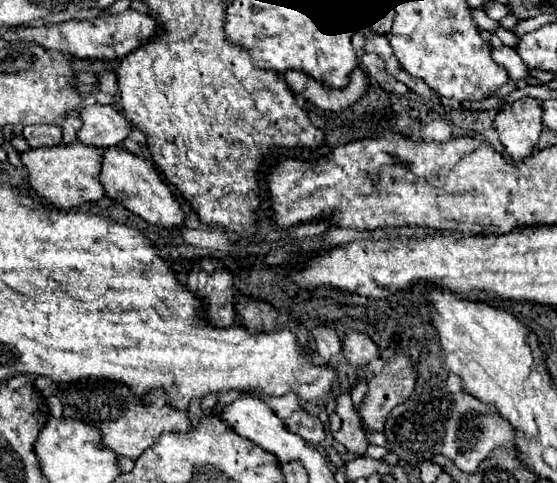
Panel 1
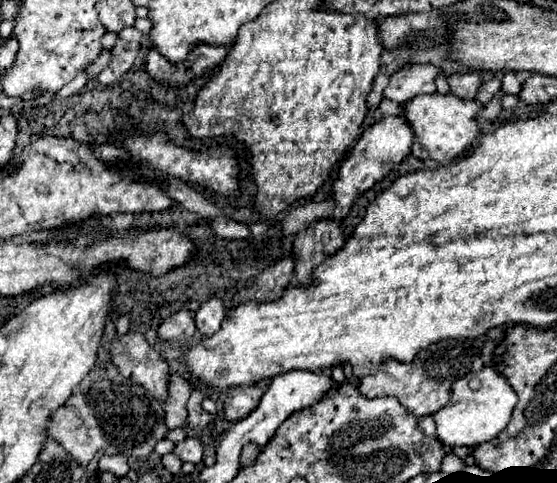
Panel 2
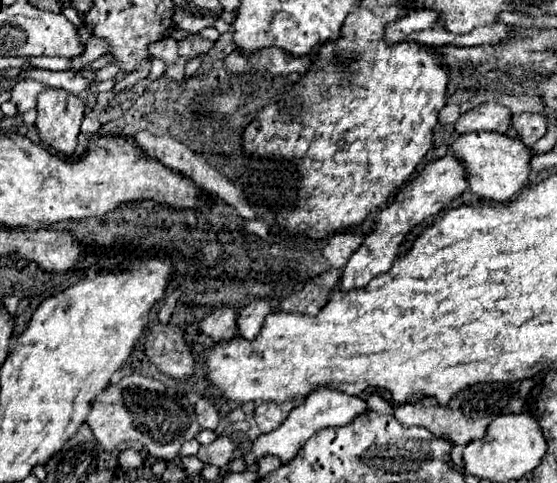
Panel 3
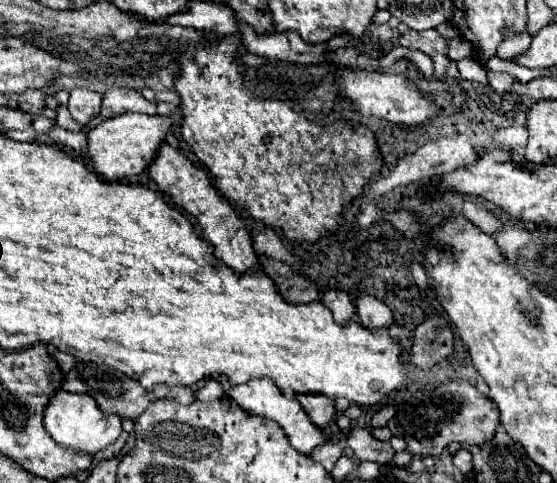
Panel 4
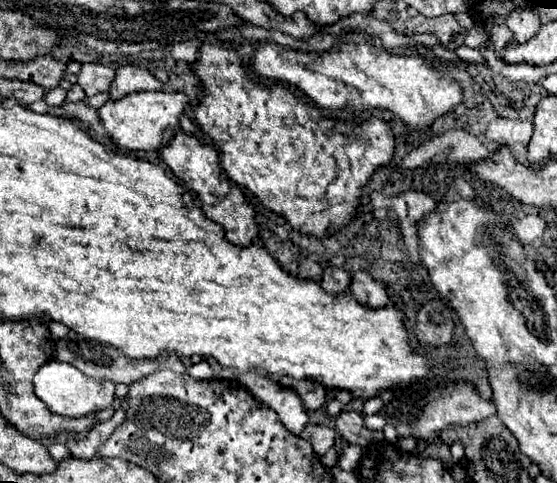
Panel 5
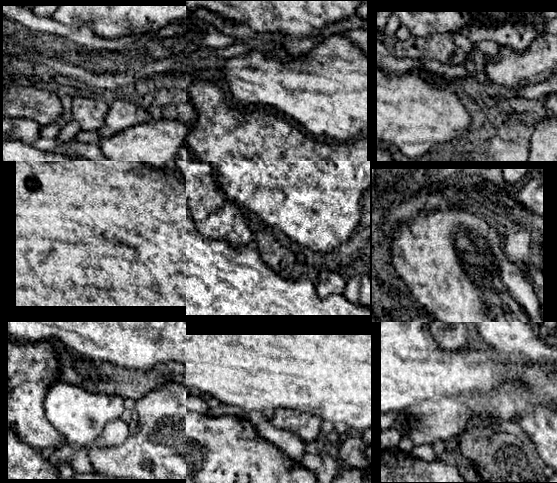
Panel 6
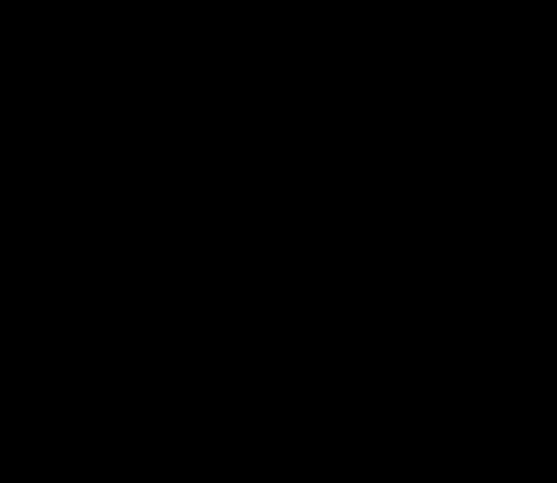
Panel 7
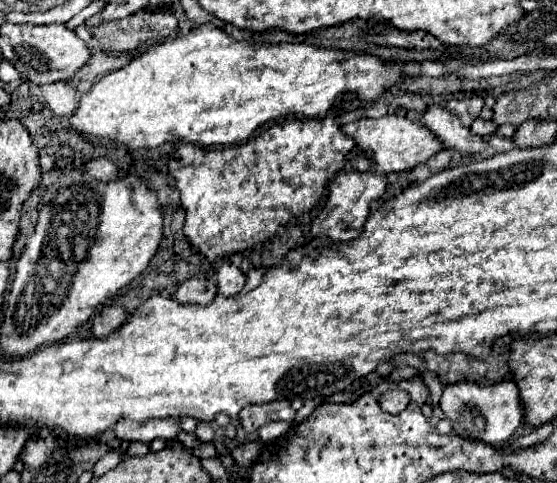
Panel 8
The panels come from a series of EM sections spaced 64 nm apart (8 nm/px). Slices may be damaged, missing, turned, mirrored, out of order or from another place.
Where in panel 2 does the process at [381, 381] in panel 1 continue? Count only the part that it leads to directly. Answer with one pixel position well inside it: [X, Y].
[136, 360]

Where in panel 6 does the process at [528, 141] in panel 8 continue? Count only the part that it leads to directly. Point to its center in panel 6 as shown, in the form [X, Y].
[26, 131]

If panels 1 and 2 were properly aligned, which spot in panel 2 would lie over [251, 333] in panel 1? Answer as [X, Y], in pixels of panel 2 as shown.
[282, 306]

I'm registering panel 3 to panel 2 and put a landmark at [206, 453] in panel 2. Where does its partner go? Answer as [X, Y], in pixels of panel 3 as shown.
[229, 459]

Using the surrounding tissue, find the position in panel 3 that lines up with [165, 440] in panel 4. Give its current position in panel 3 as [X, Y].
[425, 457]

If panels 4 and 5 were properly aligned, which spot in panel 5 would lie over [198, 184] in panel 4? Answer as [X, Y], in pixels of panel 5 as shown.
[204, 162]

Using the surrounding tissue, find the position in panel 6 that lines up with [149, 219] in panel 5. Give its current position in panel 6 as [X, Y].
[162, 226]

